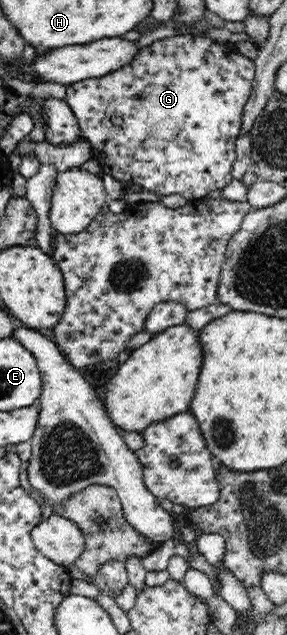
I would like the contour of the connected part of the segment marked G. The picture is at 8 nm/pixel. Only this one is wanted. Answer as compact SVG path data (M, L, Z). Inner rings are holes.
M204 33L200 35L176 34L141 47L128 63L116 71L99 78L84 79L84 81L67 86L66 103L76 116L81 135L92 146L92 157L98 161L103 173L112 175L125 185L138 183L146 191L156 194L180 193L188 200L198 199L208 196L214 189L222 190L228 183L234 181L232 167L235 163L236 139L242 134L242 115L244 115L244 107L250 97L254 76L255 64L239 54L232 44L216 42Z

